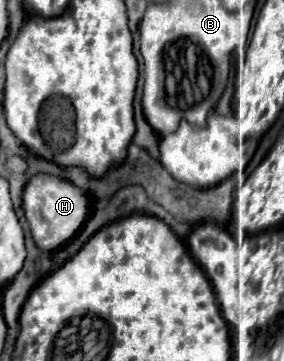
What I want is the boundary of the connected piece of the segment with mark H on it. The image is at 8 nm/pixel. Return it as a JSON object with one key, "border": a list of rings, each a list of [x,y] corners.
{"border":[[[35,175],[23,193],[23,211],[33,235],[35,245],[41,251],[55,251],[67,243],[83,225],[89,211],[89,197],[71,185],[69,181],[57,179],[53,175]]]}

